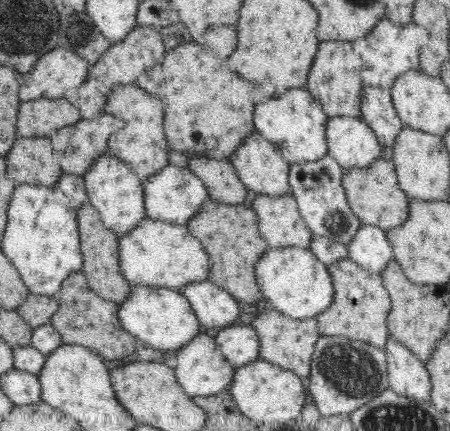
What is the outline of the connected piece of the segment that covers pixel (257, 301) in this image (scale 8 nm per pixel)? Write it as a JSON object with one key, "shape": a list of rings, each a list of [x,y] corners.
{"shape":[[[212,198],[202,202],[202,206],[195,211],[191,218],[187,219],[186,227],[199,241],[202,243],[209,262],[207,268],[207,280],[223,289],[226,289],[236,300],[243,305],[248,306],[264,306],[264,298],[262,289],[259,288],[254,276],[254,264],[258,262],[258,258],[270,246],[260,235],[258,230],[258,217],[254,214],[254,209],[248,203],[230,205]]]}

